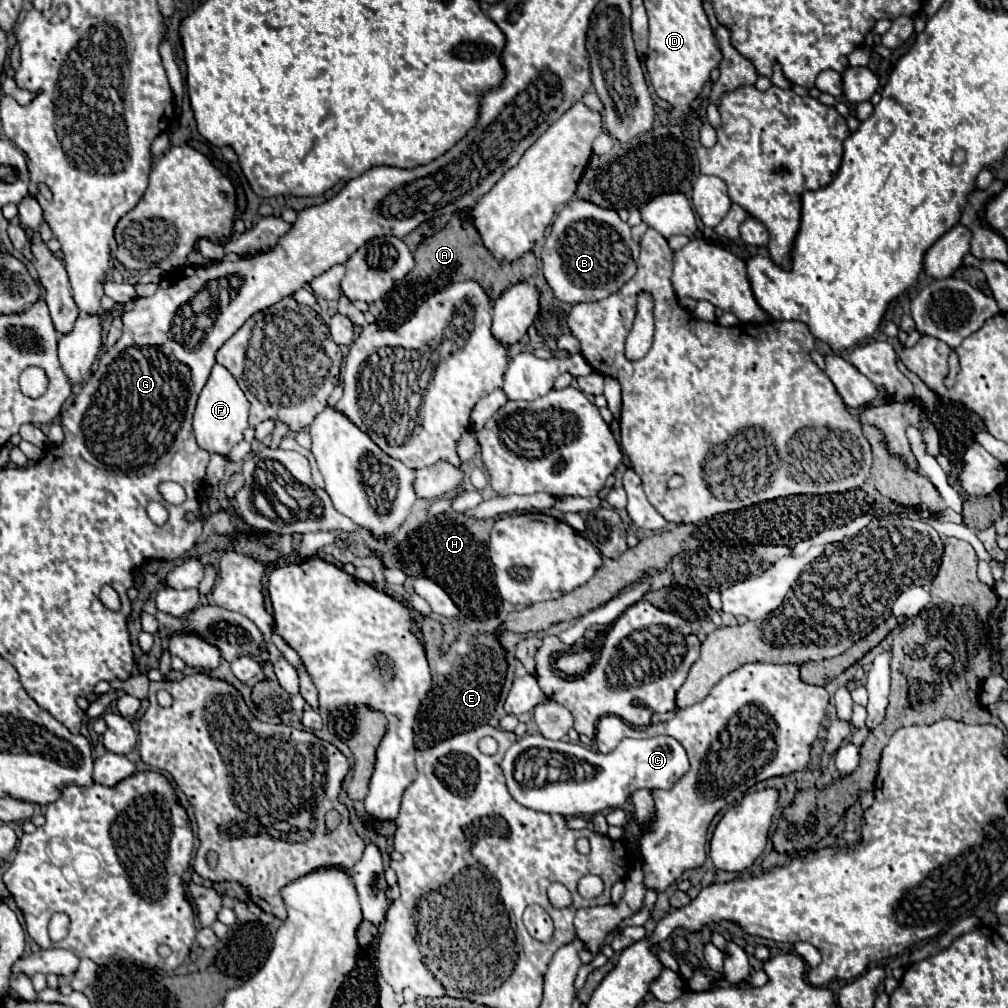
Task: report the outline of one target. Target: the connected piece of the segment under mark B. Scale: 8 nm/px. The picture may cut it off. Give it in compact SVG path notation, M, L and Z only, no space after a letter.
M571 199L555 217L551 235L547 237L541 261L543 261L543 275L547 285L553 289L555 297L565 303L581 303L581 301L601 301L611 293L617 293L637 271L637 257L639 257L639 243L631 239L629 225L619 219L617 211L603 209L583 199Z

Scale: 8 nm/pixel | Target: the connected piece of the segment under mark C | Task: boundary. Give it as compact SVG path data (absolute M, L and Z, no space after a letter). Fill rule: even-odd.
M527 735L505 753L501 769L507 779L507 789L517 803L535 811L567 817L617 809L635 789L671 789L689 771L689 759L683 745L669 735L623 739L611 753L591 751L567 741L549 741L541 735ZM555 761L561 763L559 767L571 765L567 781L547 781L547 767Z

